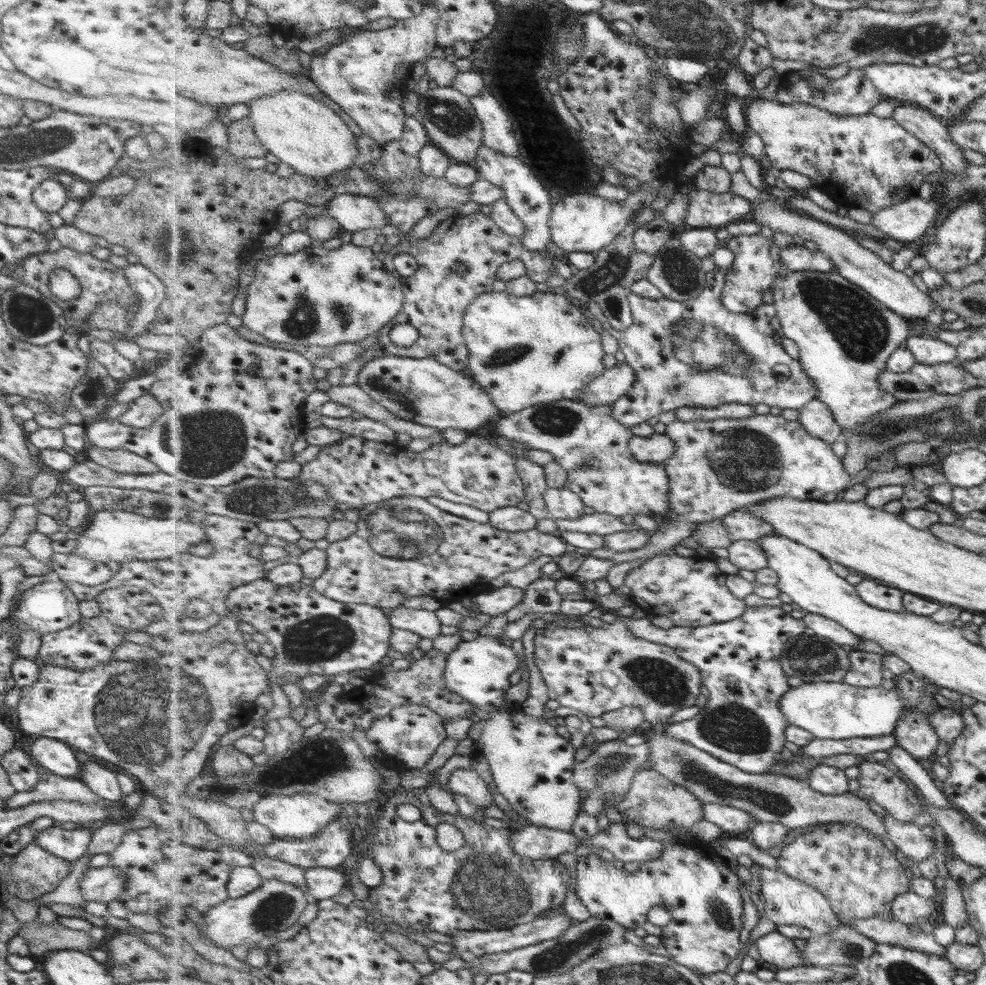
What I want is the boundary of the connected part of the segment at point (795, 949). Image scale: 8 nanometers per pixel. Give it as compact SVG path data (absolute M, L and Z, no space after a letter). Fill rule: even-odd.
M777 930L759 937L755 943L763 965L774 964L778 969L804 965L804 952L796 945L794 938Z

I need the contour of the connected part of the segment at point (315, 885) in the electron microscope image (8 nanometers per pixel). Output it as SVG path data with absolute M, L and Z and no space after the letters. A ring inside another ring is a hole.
M310 868L306 871L309 894L319 902L341 894L348 883L348 875L332 868Z

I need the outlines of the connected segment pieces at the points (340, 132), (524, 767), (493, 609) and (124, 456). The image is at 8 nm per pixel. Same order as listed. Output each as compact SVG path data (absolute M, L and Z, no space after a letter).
M285 89L281 93L262 96L247 105L249 118L263 146L297 173L313 178L329 178L355 165L358 155L356 134L341 118L341 112L333 110L315 96Z
M478 634L471 641L461 640L447 655L447 666L442 674L444 686L473 704L475 715L481 713L478 719L472 716L475 722L471 726L470 737L473 743L479 744L478 754L487 759L498 793L511 804L512 810L525 818L530 825L572 832L582 813L581 793L573 782L573 769L577 765L576 748L570 739L559 736L557 728L551 726L543 717L520 717L518 709L506 701L506 694L511 686L509 676L513 672L519 672L521 664L515 649L505 646L501 639Z
M503 586L503 588L475 595L472 601L477 611L494 617L508 614L525 598L525 595L526 592L523 592L522 588Z
M88 446L80 457L121 474L153 474L157 470L155 464L149 464L141 456L123 449L105 450Z

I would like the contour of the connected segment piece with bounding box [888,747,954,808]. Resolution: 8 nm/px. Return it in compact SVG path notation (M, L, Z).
M902 747L891 748L888 751L888 764L896 769L906 779L915 791L925 797L931 805L939 808L953 808L947 796L935 784L932 772L925 770L918 760Z

